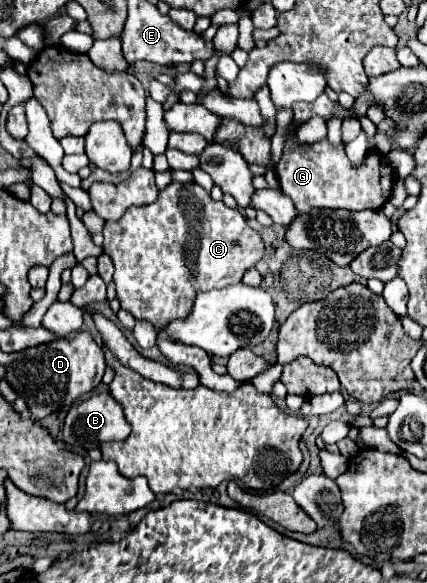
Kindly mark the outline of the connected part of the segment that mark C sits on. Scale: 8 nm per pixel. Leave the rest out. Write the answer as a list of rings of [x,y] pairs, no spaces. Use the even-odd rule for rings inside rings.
[[[170,183],[160,191],[158,199],[146,207],[130,207],[126,215],[116,223],[104,225],[104,253],[114,261],[114,283],[122,309],[130,311],[136,319],[150,321],[158,331],[162,323],[186,315],[190,311],[190,299],[196,291],[222,289],[240,283],[242,275],[254,267],[264,255],[264,243],[260,235],[246,223],[238,209],[228,209],[224,203],[212,201],[212,197],[196,183]]]

